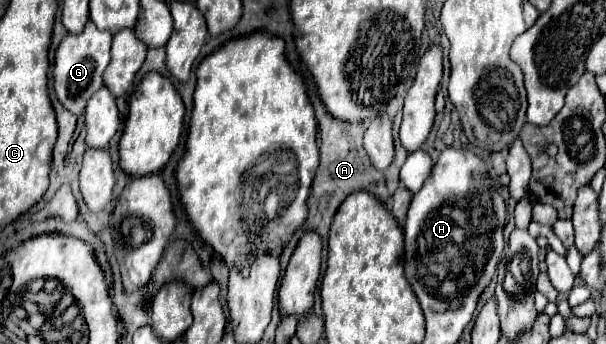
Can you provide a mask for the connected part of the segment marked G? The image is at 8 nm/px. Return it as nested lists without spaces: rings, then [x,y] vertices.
[[[88,22],[82,34],[68,34],[54,56],[54,92],[62,106],[70,110],[72,114],[80,116],[86,108],[88,98],[100,90],[102,84],[102,72],[110,62],[110,42],[112,34],[106,30],[98,30],[94,22]]]

